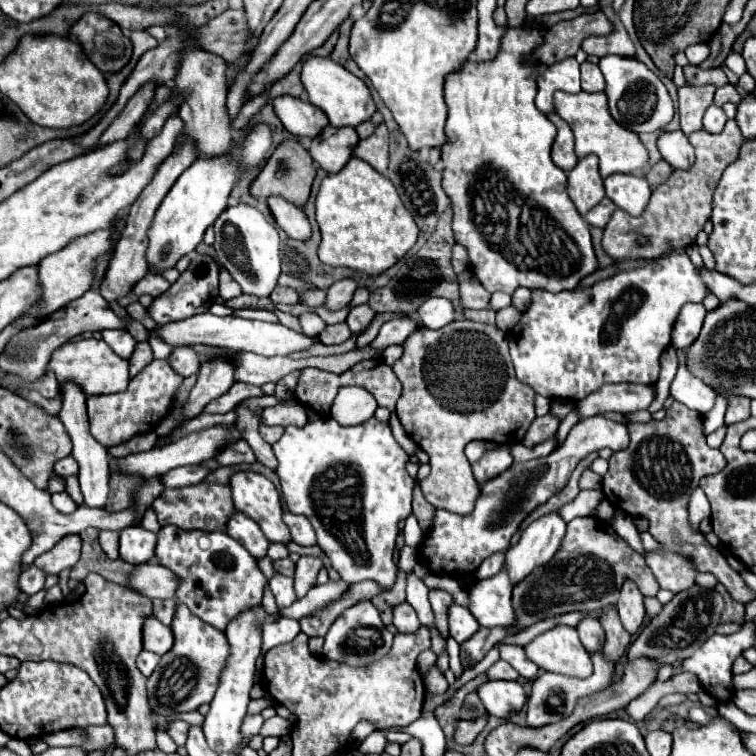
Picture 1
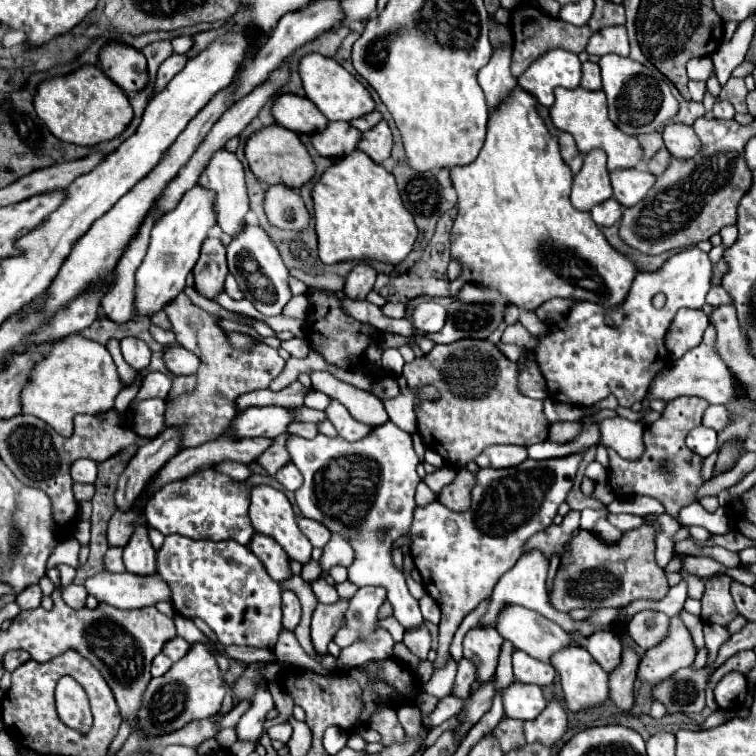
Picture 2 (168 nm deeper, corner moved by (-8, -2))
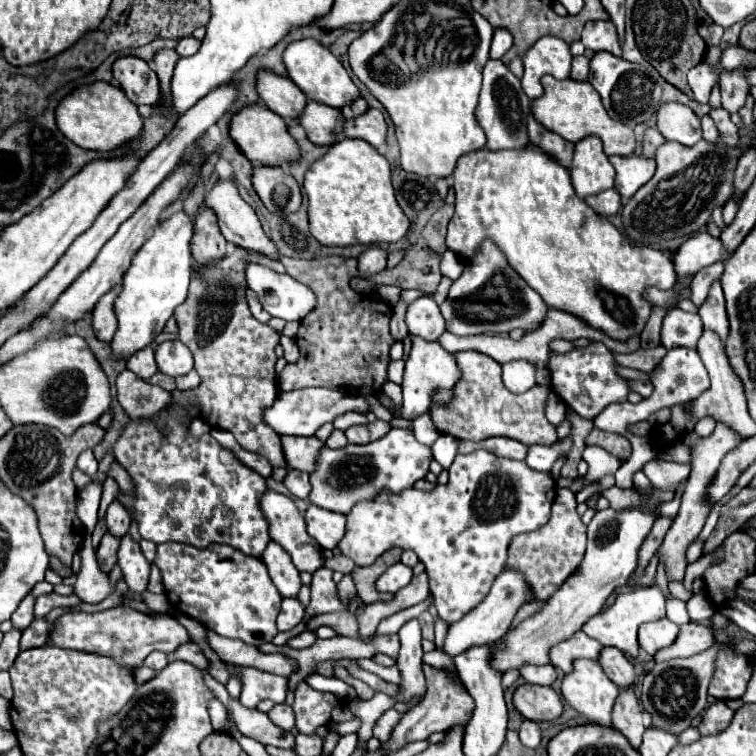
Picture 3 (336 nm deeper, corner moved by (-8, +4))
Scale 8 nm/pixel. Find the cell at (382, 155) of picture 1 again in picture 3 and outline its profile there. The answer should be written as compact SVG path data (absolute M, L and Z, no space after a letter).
M369 109L365 115L345 121L343 135L353 139L363 139L375 149L379 149L381 145L385 145L385 137L387 137L385 117L379 109Z

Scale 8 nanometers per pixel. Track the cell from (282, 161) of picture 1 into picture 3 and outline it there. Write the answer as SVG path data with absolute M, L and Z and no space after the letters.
M245 107L231 119L231 137L243 155L257 165L283 165L299 159L299 145L291 137L287 123L267 107Z

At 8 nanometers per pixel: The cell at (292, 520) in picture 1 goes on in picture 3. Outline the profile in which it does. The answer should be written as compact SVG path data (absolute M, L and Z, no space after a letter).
M311 505L305 511L307 533L325 549L333 549L345 533L345 517Z

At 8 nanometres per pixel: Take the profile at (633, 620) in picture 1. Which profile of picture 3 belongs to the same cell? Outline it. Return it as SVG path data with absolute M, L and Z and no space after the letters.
M663 617L661 621L645 623L639 629L639 645L653 655L657 649L671 645L677 637L677 631L677 625L671 623L667 617Z

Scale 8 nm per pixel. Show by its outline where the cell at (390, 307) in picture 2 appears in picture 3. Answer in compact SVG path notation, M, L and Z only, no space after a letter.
M533 143L519 149L479 149L463 155L453 171L453 181L457 201L447 231L447 247L451 251L469 259L481 249L485 239L493 241L497 249L505 253L509 265L549 307L573 313L591 327L603 329L613 339L627 339L643 331L651 313L649 303L641 297L645 287L655 285L659 289L671 289L677 281L669 257L651 247L629 243L615 225L597 215L575 195L567 169Z

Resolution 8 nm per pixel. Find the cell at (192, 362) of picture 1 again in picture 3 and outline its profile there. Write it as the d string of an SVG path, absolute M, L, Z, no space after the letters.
M179 339L163 341L155 347L155 361L161 373L177 377L185 375L193 369L193 353L189 353L187 345L181 345Z

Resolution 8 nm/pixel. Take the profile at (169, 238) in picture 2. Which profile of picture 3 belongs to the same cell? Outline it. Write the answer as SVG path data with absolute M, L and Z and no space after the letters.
M177 211L167 217L151 237L137 251L131 267L123 277L123 291L115 299L115 313L119 329L113 337L113 353L117 357L131 357L135 351L153 343L155 335L163 331L165 321L173 315L175 307L187 297L189 277L191 277L191 249L189 241L193 237L193 219L185 211Z

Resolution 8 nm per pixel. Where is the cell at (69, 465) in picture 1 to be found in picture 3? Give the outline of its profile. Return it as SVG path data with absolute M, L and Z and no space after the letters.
M83 451L83 453L79 455L79 459L77 459L77 467L79 467L83 473L87 473L89 477L93 477L93 475L97 473L97 459L95 459L93 451Z

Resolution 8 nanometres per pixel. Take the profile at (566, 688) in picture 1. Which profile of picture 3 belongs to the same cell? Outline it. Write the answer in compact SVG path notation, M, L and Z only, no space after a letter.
M523 719L521 729L519 729L519 739L527 747L533 747L533 749L539 747L539 743L541 743L541 727L539 727L539 723Z

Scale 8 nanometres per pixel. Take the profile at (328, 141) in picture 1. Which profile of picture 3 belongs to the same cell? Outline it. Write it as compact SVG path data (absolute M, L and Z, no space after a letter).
M309 101L303 115L299 117L299 123L305 127L311 143L329 147L337 141L337 135L343 131L345 117L335 107L321 105L317 101Z

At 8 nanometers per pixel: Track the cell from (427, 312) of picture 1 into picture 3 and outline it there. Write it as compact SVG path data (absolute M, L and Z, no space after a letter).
M423 295L415 299L407 307L405 321L407 321L409 333L419 335L425 341L437 341L437 337L445 331L445 319L431 295Z

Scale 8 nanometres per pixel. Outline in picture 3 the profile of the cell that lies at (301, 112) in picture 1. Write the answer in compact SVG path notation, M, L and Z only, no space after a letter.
M259 71L257 91L263 103L283 119L299 119L305 111L307 97L289 81L289 77L279 77L271 71Z

